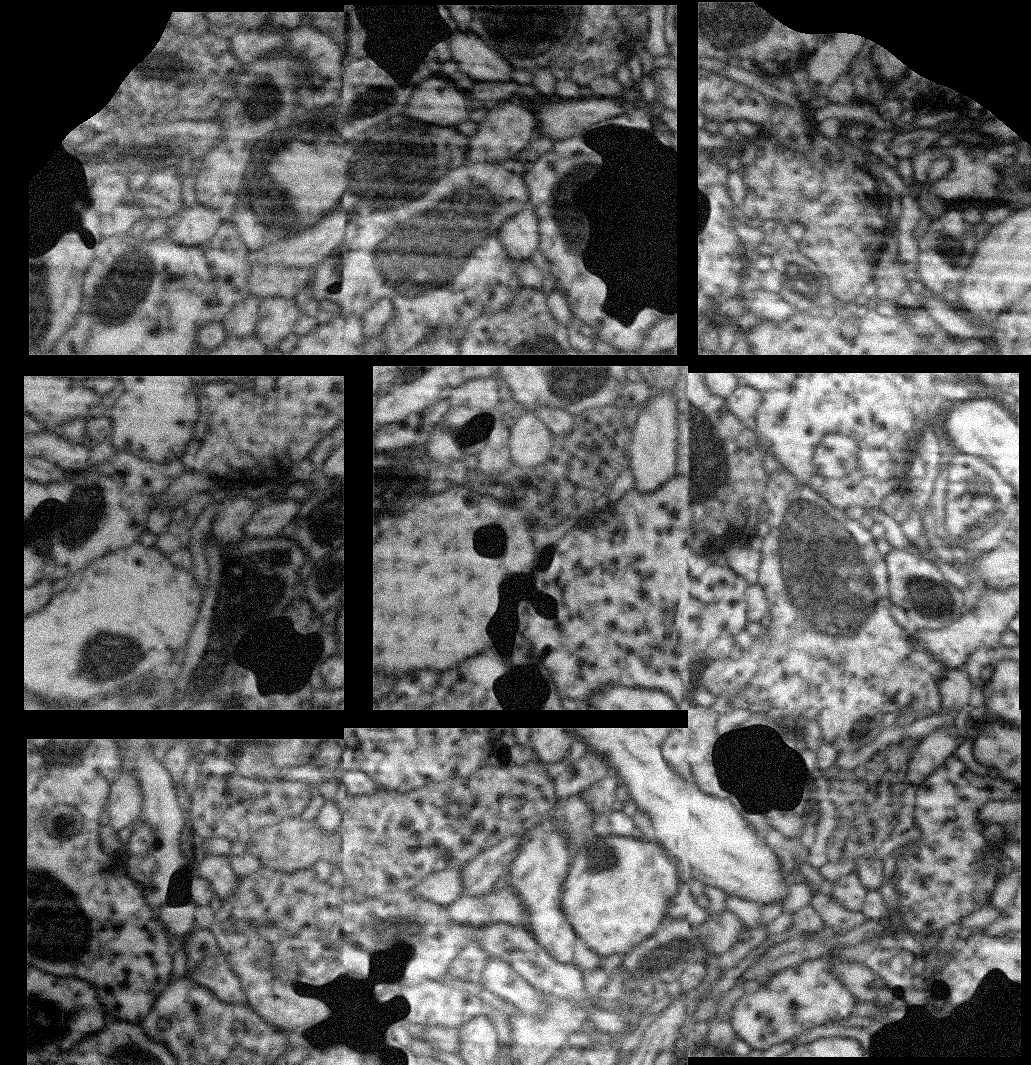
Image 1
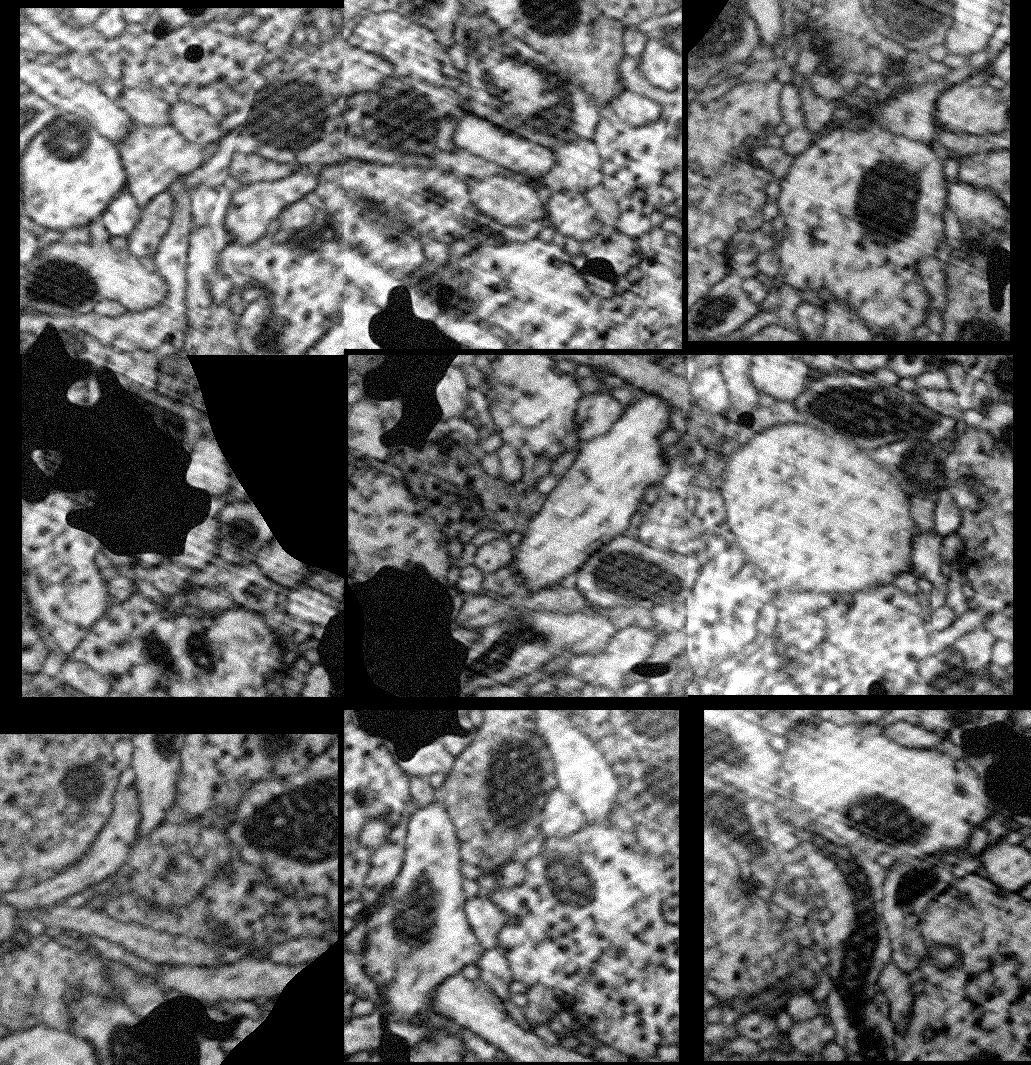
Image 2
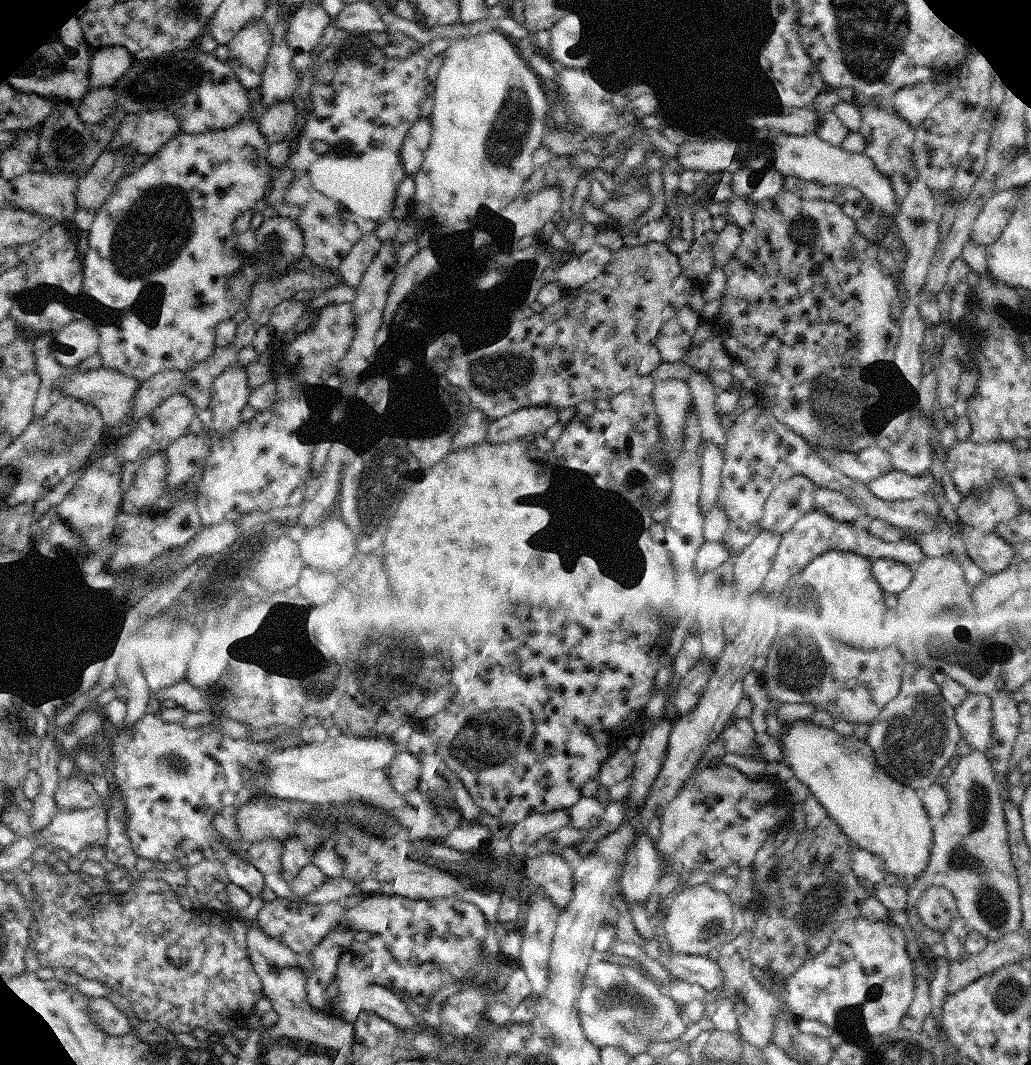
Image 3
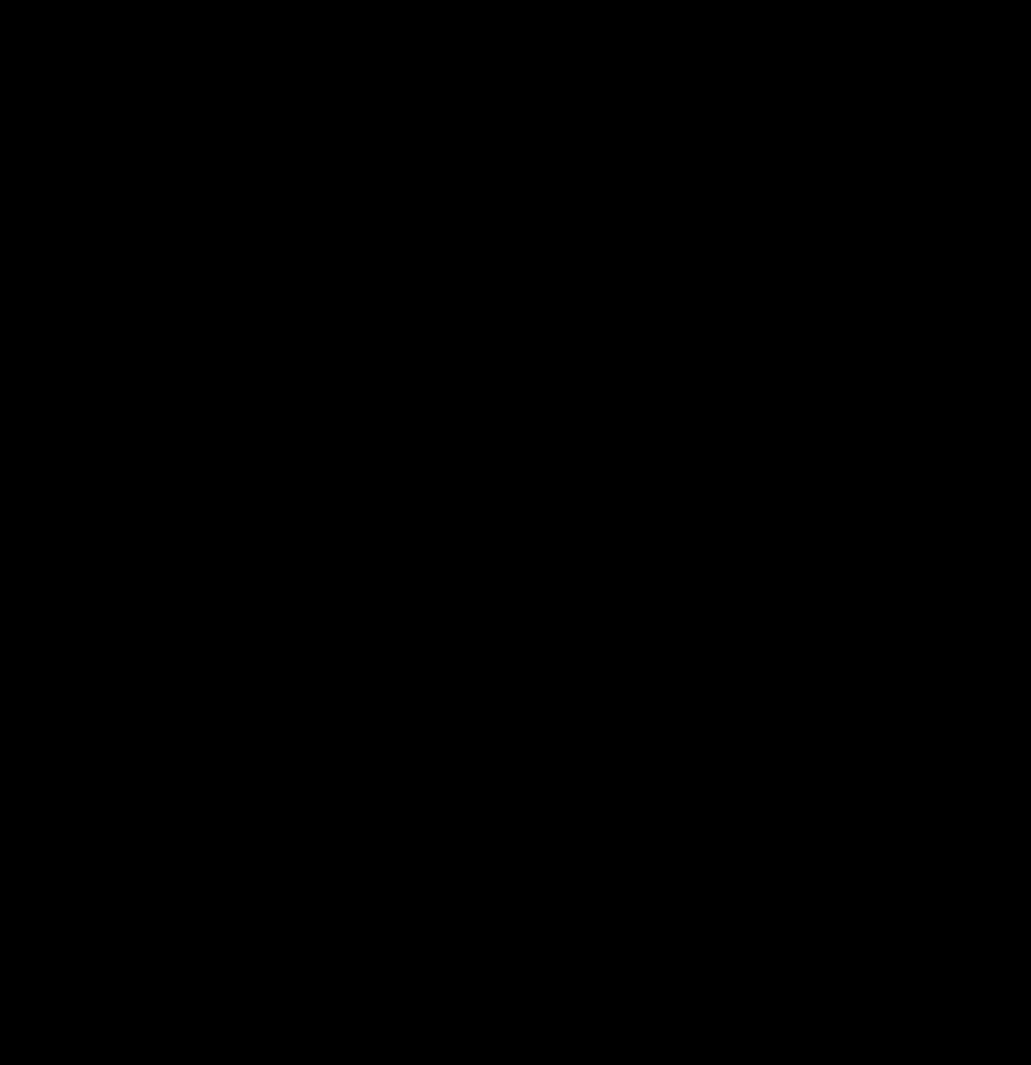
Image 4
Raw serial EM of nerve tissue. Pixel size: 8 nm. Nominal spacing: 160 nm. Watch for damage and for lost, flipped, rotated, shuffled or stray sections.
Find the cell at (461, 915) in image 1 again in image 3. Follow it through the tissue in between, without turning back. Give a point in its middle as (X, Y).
(814, 533)

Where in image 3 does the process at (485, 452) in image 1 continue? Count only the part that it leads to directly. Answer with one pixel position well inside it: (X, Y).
(317, 587)

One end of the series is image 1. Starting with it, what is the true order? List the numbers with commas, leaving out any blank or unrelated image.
1, 2, 3

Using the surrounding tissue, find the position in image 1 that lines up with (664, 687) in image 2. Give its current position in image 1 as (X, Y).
(715, 1048)

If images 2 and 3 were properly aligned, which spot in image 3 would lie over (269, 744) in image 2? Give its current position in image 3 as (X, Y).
(785, 42)

